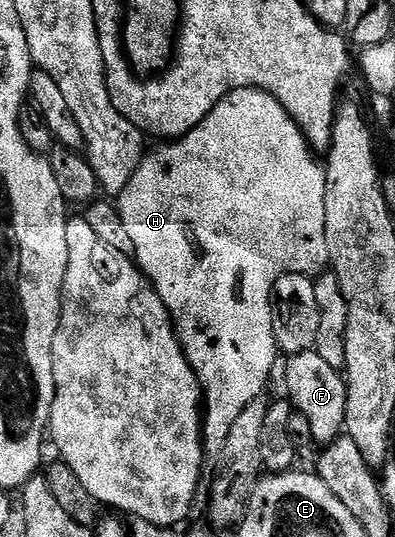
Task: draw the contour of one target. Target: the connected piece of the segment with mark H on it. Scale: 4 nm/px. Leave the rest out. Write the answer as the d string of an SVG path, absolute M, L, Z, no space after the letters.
M237 87L230 91L200 121L196 129L192 129L180 139L163 142L154 152L143 154L142 164L138 166L131 180L116 197L116 206L124 225L128 229L128 237L132 237L132 256L135 263L142 269L142 274L150 280L156 289L160 301L164 301L170 310L170 319L174 330L182 342L184 353L192 365L202 386L204 396L204 422L202 438L207 456L221 456L224 445L228 441L228 433L232 433L232 424L236 417L248 409L252 401L263 398L266 382L270 379L270 370L274 367L276 344L274 341L274 283L282 275L308 275L317 277L330 267L330 250L324 233L324 197L326 196L326 168L320 162L304 133L296 125L296 121L283 109L280 101L267 91L258 91L255 87Z

